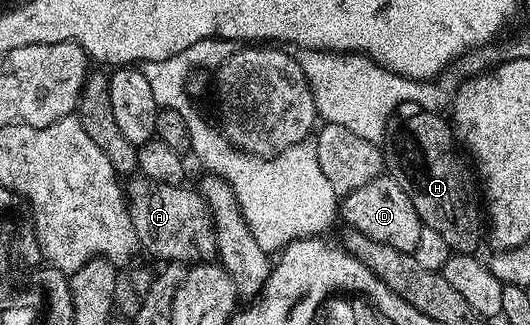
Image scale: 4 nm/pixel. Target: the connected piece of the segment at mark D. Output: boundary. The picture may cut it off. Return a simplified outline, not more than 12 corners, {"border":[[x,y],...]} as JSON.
{"border":[[388,174],[340,200],[340,220],[413,253],[424,226]]}

